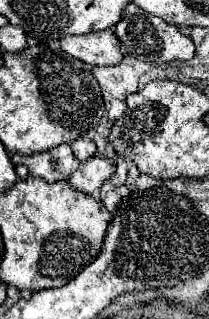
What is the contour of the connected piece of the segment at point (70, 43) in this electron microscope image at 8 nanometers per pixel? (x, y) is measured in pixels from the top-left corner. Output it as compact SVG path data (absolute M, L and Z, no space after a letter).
M112 30L90 32L84 36L64 36L62 50L92 66L112 66L122 60L120 42Z

